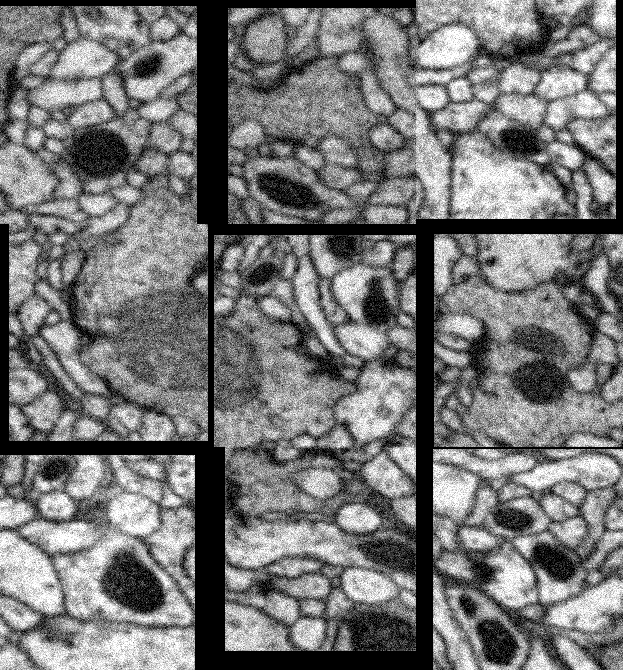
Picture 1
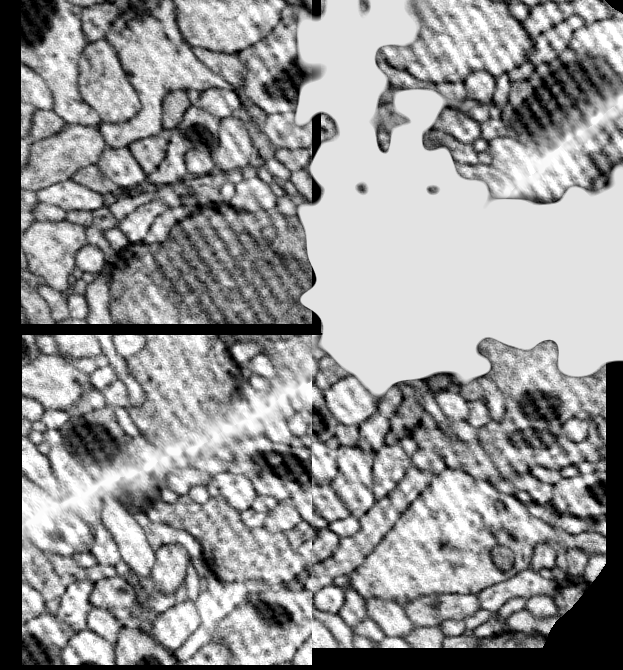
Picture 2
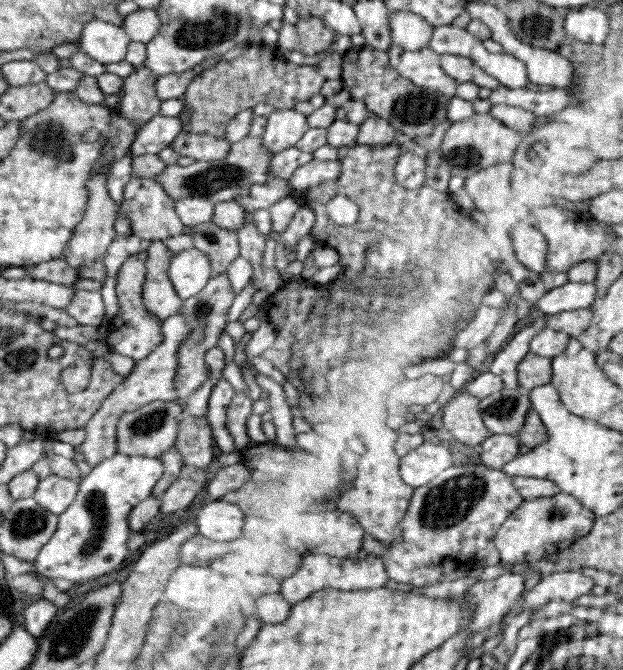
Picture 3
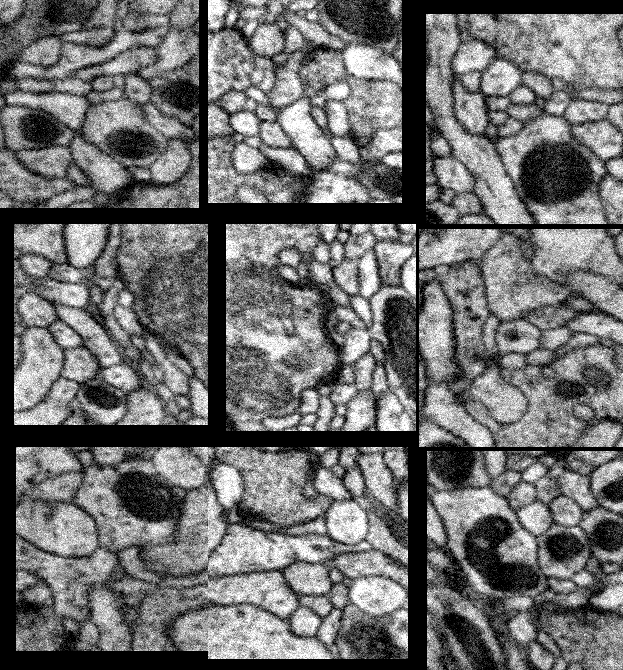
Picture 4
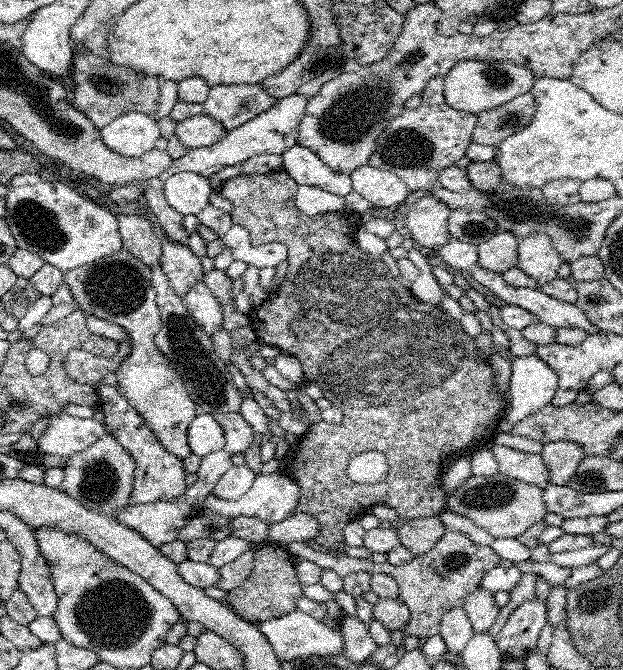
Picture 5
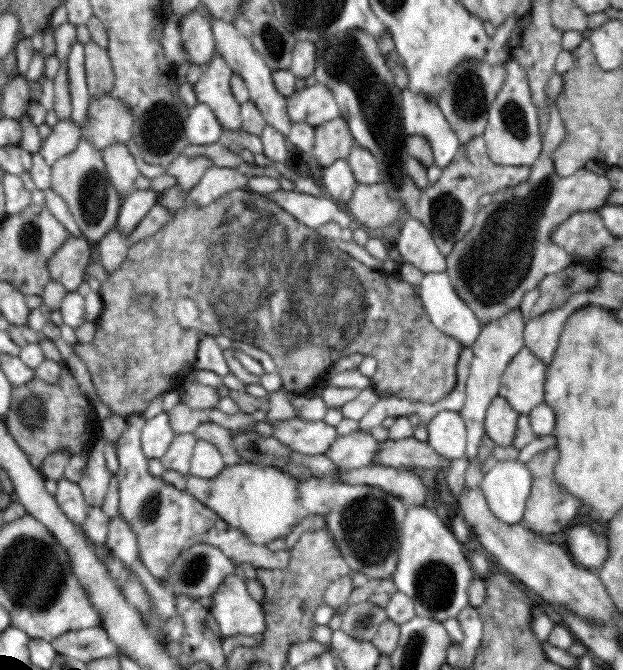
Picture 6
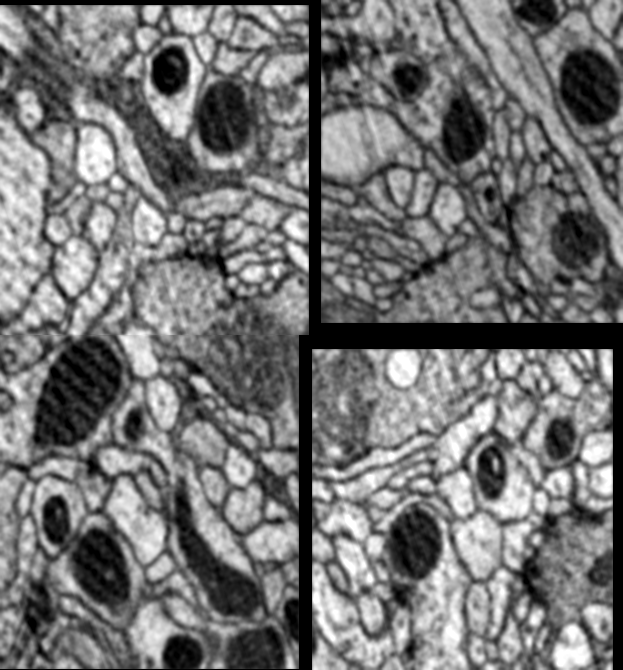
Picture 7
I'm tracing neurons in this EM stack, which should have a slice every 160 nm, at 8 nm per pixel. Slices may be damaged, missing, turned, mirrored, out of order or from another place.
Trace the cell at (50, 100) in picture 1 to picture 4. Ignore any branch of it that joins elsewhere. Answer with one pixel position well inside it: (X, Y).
(128, 63)

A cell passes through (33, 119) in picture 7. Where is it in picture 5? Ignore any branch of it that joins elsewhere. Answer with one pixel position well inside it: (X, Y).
(46, 40)

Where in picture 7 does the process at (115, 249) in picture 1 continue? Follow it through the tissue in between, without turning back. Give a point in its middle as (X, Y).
(318, 389)

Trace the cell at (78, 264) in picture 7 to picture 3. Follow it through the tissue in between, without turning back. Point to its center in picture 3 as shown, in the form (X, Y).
(319, 573)

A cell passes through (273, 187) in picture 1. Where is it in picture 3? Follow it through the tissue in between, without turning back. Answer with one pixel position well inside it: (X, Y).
(248, 164)

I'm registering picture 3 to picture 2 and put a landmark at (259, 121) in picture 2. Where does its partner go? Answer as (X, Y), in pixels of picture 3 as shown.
(456, 455)

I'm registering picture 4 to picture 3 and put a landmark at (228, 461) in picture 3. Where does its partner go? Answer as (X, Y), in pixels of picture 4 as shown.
(342, 465)

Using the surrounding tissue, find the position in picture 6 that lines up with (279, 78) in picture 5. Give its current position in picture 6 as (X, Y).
(543, 326)

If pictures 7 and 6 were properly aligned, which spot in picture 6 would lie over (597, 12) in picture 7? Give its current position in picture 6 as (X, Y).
(21, 645)

